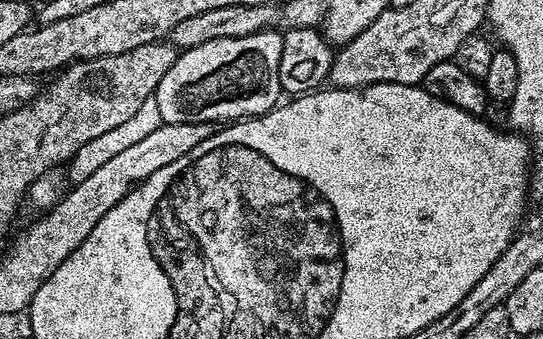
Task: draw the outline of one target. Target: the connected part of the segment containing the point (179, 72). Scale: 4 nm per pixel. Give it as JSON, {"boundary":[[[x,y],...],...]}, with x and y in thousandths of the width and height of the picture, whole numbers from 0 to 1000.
{"boundary":[[[488,88],[446,112],[409,109],[401,118],[372,124],[355,142],[337,145],[287,254],[284,316],[297,357],[304,369],[440,360],[501,327],[505,316],[501,292],[506,289],[508,271],[512,274],[512,248],[503,227],[501,236],[494,227],[499,221],[484,174],[490,165],[508,165],[508,153],[519,159],[521,133],[523,109],[516,94]]]}

